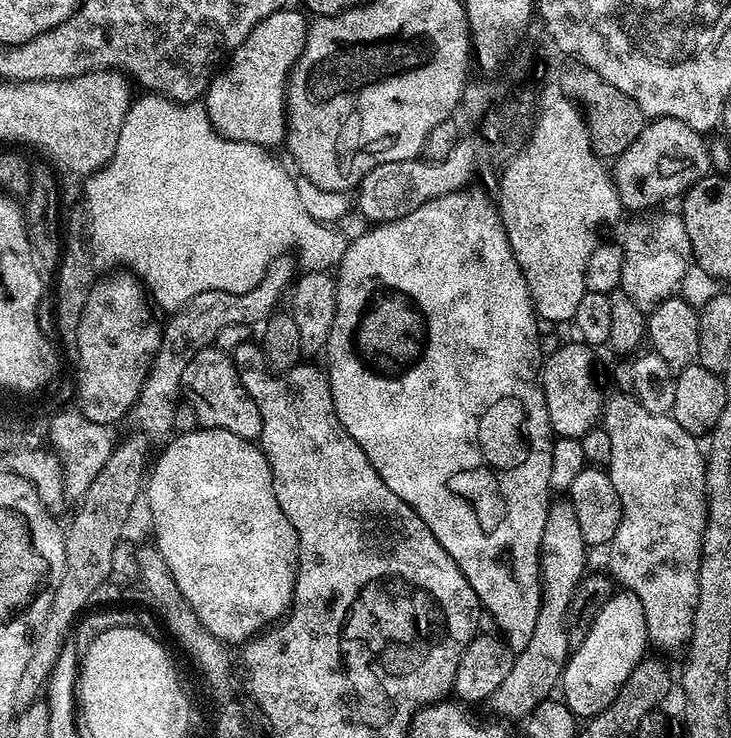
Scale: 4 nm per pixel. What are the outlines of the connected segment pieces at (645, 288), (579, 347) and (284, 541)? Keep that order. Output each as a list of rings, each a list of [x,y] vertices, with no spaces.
[[[649,210],[633,215],[620,245],[623,250],[621,291],[645,312],[664,299],[673,297],[692,262],[692,247],[681,213]]]
[[[583,343],[562,344],[561,348],[549,357],[543,358],[539,369],[540,389],[544,392],[544,401],[548,411],[548,421],[557,437],[570,436],[581,438],[601,423],[605,401],[600,400],[600,388],[596,385],[596,376],[592,373],[592,356]]]
[[[203,426],[197,427],[195,430],[197,432],[184,432],[181,436],[173,435],[163,445],[163,447],[165,446],[164,453],[157,460],[155,458],[151,465],[150,475],[146,480],[146,500],[148,496],[148,512],[152,515],[152,528],[156,531],[154,546],[162,554],[166,566],[170,566],[170,574],[174,574],[174,582],[178,582],[178,590],[182,590],[182,594],[186,598],[186,602],[190,602],[194,614],[198,614],[202,626],[206,626],[206,630],[210,630],[210,634],[223,640],[225,645],[237,644],[240,646],[252,640],[257,634],[263,633],[269,626],[275,625],[292,607],[292,595],[296,585],[298,567],[296,531],[294,526],[290,526],[286,514],[282,514],[282,506],[278,506],[278,498],[274,494],[274,486],[272,485],[270,466],[259,447],[251,440],[243,440],[230,434],[230,430],[218,430]]]

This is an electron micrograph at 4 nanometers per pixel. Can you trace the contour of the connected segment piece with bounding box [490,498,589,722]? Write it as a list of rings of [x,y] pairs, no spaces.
[[[556,498],[548,505],[546,526],[542,534],[540,551],[540,578],[542,595],[538,618],[534,622],[534,635],[526,650],[515,653],[510,674],[506,674],[502,686],[494,690],[490,707],[508,720],[523,721],[528,715],[557,691],[564,674],[564,665],[568,663],[570,649],[566,638],[566,610],[574,595],[575,588],[586,575],[589,549],[578,527],[578,517],[574,515],[574,506],[567,498]]]

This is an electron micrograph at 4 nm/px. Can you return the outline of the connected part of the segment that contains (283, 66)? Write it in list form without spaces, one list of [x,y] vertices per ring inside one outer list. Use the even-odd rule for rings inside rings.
[[[281,10],[262,18],[262,22],[258,22],[254,26],[254,30],[250,30],[250,34],[246,34],[242,46],[235,48],[227,57],[226,63],[219,69],[221,72],[217,76],[215,73],[207,81],[202,103],[204,109],[208,111],[212,127],[226,140],[273,146],[272,144],[278,143],[279,140],[281,143],[283,139],[286,130],[288,73],[292,71],[293,65],[296,64],[297,58],[304,49],[310,23],[309,17],[303,11],[300,11],[301,13],[288,11]]]

